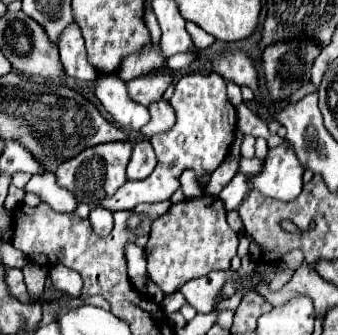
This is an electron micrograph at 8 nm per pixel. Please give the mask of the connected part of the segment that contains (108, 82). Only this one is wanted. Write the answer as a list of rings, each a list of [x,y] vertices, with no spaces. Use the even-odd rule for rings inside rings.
[[[103,76],[95,94],[105,106],[105,110],[115,118],[115,122],[119,122],[121,128],[133,128],[133,132],[139,132],[151,118],[147,108],[135,104],[129,98],[125,82],[119,76],[115,78]]]

